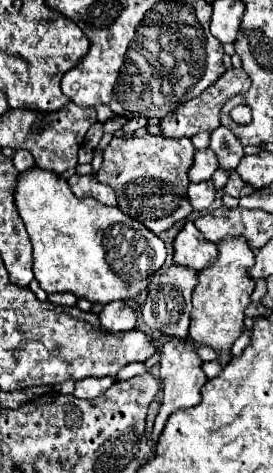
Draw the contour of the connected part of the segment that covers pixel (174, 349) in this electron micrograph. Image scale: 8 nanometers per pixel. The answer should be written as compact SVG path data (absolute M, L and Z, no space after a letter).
M168 338L162 342L160 346L160 378L162 378L162 390L164 390L164 400L160 406L160 412L156 416L154 428L152 428L152 442L158 442L158 436L164 430L164 424L168 420L168 416L172 412L176 412L178 408L190 408L200 404L200 388L206 384L206 374L200 368L202 360L198 358L198 354L194 352L194 348L190 344L186 344L186 340L174 340Z

